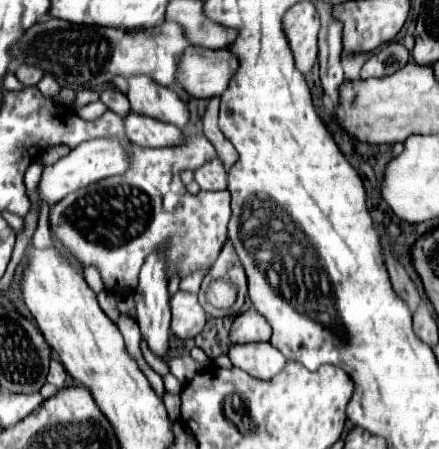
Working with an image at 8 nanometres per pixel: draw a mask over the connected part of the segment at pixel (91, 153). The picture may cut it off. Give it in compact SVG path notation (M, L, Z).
M117 139L85 141L79 147L75 147L67 157L63 157L55 165L49 165L43 169L41 181L37 185L39 201L45 201L51 207L57 201L61 201L65 195L69 195L81 187L87 187L93 181L105 179L109 175L121 175L121 171L125 171L125 163L129 163L129 159L125 159L125 151L121 151L121 143L117 143Z

